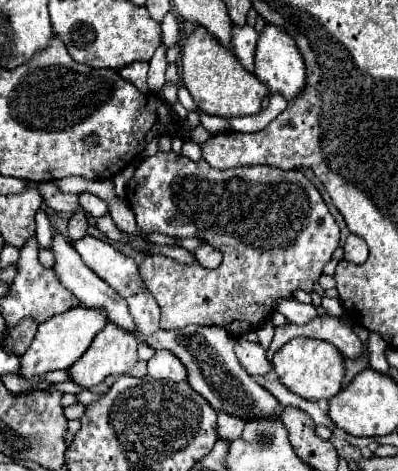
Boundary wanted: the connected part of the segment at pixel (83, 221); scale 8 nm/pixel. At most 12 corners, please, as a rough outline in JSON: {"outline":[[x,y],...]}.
{"outline":[[85,213],[69,219],[69,239],[85,237],[89,227]]}

